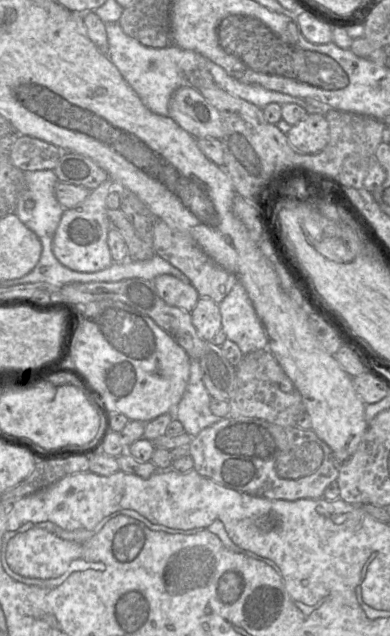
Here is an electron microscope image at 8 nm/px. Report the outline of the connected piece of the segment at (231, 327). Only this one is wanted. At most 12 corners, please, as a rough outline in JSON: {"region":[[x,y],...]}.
{"region":[[241,281],[219,303],[222,328],[244,355],[268,336]]}

